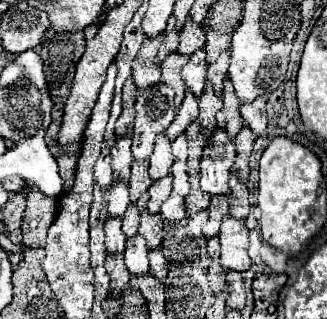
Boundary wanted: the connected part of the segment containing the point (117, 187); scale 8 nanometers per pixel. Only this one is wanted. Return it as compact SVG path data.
M115 181L111 185L111 195L109 195L109 215L119 217L125 213L129 207L129 185L125 181Z

